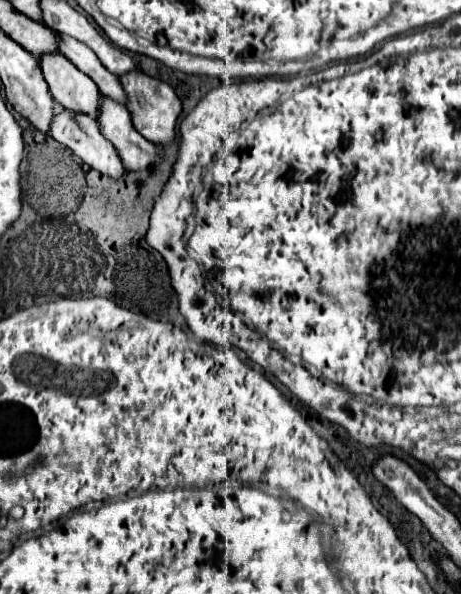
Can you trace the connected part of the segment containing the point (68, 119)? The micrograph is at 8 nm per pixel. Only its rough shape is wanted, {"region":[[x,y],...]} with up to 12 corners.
{"region":[[57,103],[49,135],[87,165],[119,179],[125,173],[97,121]]}

